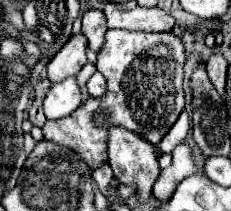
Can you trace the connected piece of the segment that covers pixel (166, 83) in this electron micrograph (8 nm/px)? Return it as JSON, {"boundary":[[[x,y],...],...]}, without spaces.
{"boundary":[[[108,30],[104,46],[98,52],[96,68],[108,80],[108,90],[102,98],[88,98],[70,116],[46,120],[42,126],[44,138],[56,144],[72,146],[88,162],[92,170],[108,162],[108,130],[112,126],[126,128],[140,138],[158,144],[172,128],[184,110],[184,44],[174,40],[172,32],[146,34],[128,30]]]}

